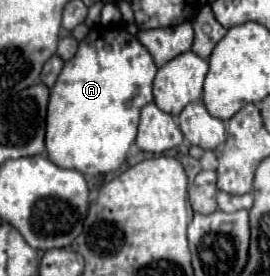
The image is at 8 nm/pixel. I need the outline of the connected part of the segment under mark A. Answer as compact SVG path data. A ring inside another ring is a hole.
M95 26L89 36L79 44L77 54L65 62L49 98L47 110L47 156L59 168L71 168L81 174L97 176L115 172L127 158L129 146L137 136L139 112L145 104L153 102L151 84L155 78L157 66L151 60L151 54L131 36L123 26Z

